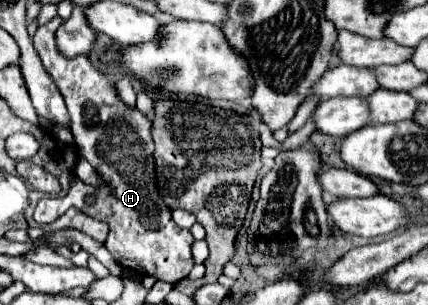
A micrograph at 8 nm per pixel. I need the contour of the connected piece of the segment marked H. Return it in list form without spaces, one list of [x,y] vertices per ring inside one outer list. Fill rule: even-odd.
[[[55,16],[47,24],[39,26],[33,36],[33,44],[43,60],[43,66],[53,76],[65,98],[79,154],[87,158],[87,162],[91,162],[91,166],[107,182],[99,190],[85,186],[81,180],[71,182],[65,208],[79,208],[87,216],[109,224],[105,248],[119,266],[141,276],[153,276],[155,280],[175,284],[195,266],[191,256],[193,236],[189,230],[181,230],[173,224],[169,208],[157,196],[153,140],[149,134],[151,120],[119,98],[115,80],[95,66],[87,54],[67,58],[59,52],[55,46],[55,32],[62,23],[63,20]],[[87,196],[95,196],[95,202],[87,204]]]

